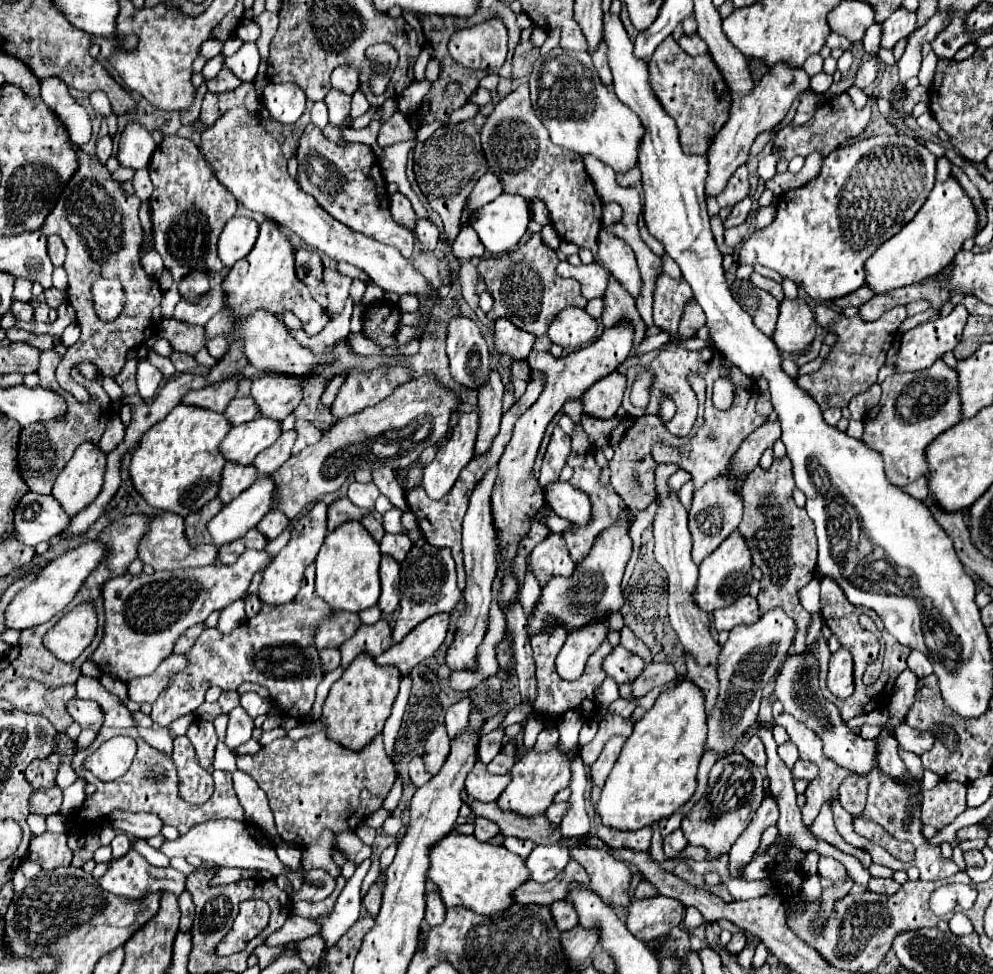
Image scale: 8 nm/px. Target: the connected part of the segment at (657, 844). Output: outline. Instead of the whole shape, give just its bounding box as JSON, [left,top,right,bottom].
[650,823,668,864]

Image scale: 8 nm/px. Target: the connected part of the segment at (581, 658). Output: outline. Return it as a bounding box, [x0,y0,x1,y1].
[557,622,607,678]

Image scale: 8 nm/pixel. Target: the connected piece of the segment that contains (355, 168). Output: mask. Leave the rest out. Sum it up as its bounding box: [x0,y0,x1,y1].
[297,124,415,256]

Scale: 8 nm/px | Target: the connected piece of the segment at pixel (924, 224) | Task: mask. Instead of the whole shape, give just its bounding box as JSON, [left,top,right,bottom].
[865,178,975,294]

